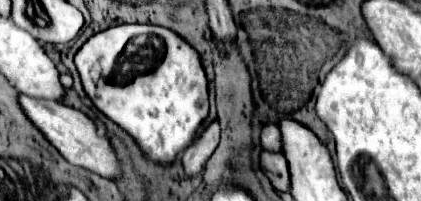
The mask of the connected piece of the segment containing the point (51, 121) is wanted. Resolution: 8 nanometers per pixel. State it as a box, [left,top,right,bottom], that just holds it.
[18,92,120,178]

